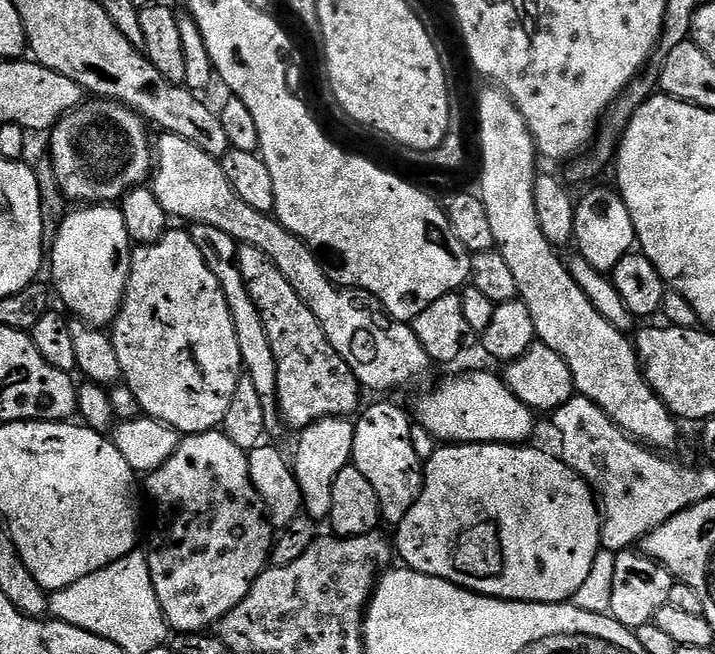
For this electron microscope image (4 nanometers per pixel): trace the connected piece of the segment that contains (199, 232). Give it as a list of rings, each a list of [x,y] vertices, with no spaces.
[[[193,224],[190,231],[194,238],[194,246],[198,246],[202,258],[206,258],[206,266],[210,266],[214,278],[218,278],[222,294],[226,294],[226,306],[230,306],[230,318],[234,318],[234,334],[238,334],[240,363],[250,382],[254,382],[258,398],[262,398],[262,410],[266,412],[264,431],[269,437],[280,436],[286,432],[286,425],[280,416],[280,407],[276,405],[278,366],[274,362],[274,350],[270,350],[270,338],[266,338],[266,326],[262,326],[262,314],[258,314],[258,306],[254,306],[254,298],[250,298],[246,282],[242,282],[242,270],[238,270],[237,242],[234,238],[230,238],[230,234],[222,234],[218,226]]]

